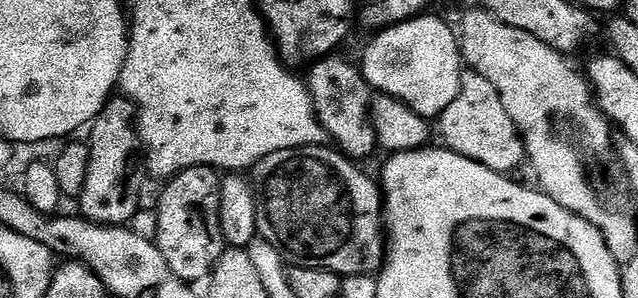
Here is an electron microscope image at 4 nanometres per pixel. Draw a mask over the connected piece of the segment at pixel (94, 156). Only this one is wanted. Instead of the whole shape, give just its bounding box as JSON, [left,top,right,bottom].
[76,98,148,225]

